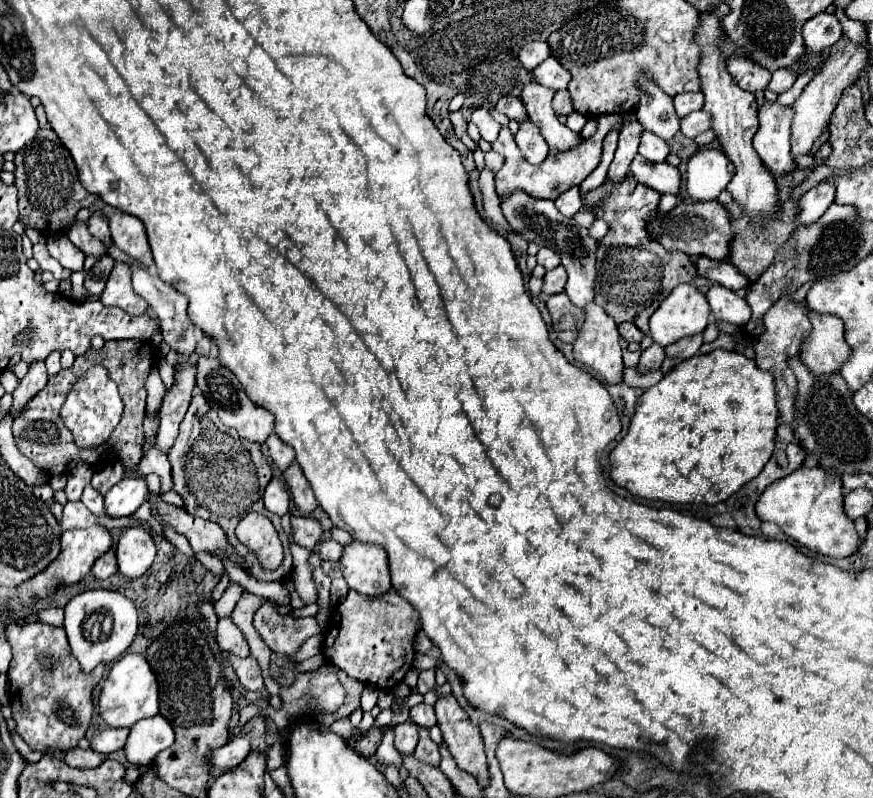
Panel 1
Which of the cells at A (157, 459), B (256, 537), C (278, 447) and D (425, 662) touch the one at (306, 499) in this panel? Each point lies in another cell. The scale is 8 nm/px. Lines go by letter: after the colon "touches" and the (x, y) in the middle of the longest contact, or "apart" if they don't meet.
A: apart
B: apart
C: touches (288, 468)
D: apart

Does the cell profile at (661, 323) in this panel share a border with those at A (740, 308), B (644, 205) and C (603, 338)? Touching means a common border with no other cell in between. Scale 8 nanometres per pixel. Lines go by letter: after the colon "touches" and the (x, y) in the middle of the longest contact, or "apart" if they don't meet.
A: touches (709, 306)
B: touches (662, 301)
C: apart

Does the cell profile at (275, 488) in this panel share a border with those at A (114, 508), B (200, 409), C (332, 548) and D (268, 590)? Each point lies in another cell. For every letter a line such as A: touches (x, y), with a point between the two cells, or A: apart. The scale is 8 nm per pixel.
A: apart
B: touches (263, 499)
C: apart
D: apart

